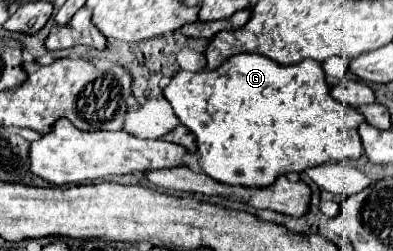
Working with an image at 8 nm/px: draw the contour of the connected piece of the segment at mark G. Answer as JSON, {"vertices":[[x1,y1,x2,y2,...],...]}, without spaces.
{"vertices":[[235,54,217,70,183,72,179,70,163,88,177,118,197,138,199,166,213,180,233,186,269,186,277,176,303,172,325,162,351,162,363,154,357,126,365,120,357,108,341,104,325,82,325,72,317,60,297,64,277,64,261,54]]}

